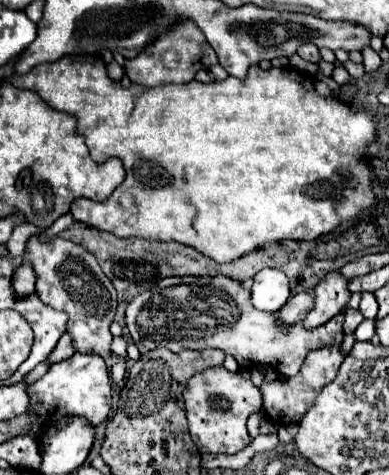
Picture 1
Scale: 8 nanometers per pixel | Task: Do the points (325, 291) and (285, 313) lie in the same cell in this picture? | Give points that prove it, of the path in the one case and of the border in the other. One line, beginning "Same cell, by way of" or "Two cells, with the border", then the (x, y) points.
Two cells, with the border (302, 322), (305, 320), (305, 317), (307, 317), (307, 315), (313, 310), (313, 307), (315, 306), (315, 296), (312, 290)

